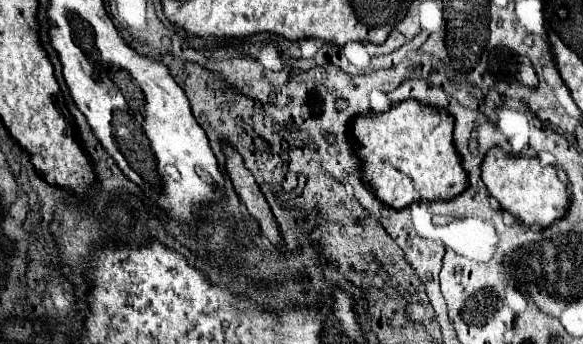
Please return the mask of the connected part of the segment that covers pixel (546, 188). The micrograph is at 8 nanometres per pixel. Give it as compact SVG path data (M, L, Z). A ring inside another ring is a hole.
M491 148L491 152L487 152L481 164L481 178L489 194L499 202L501 210L509 212L519 224L527 228L531 226L547 228L565 214L567 188L559 180L557 170L553 166L541 166L537 158L509 156L503 154L499 148Z

